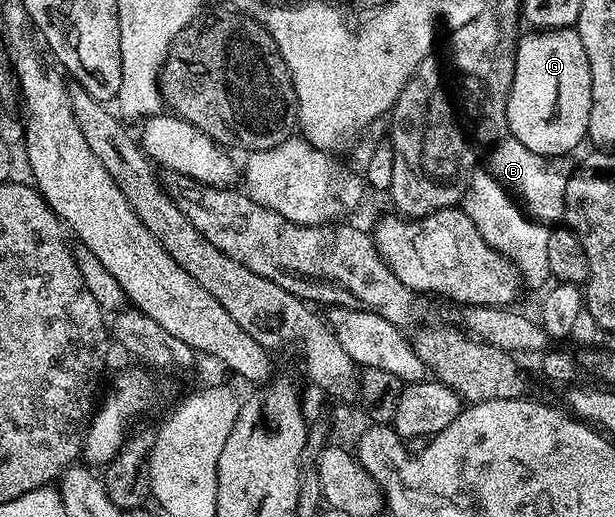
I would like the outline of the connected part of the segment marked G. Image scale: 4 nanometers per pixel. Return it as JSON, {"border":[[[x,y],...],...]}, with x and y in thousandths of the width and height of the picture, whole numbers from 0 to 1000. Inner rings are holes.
{"border":[[[924,54],[920,58],[872,58],[857,62],[846,72],[837,91],[837,137],[834,139],[834,162],[828,178],[828,201],[824,203],[824,250],[829,265],[837,267],[860,294],[885,298],[894,306],[927,300],[927,290],[940,286],[954,267],[954,250],[958,248],[958,209],[964,201],[964,162],[961,161],[961,141],[958,139],[958,108],[951,108],[951,85],[945,85],[945,70],[940,56]]]}

